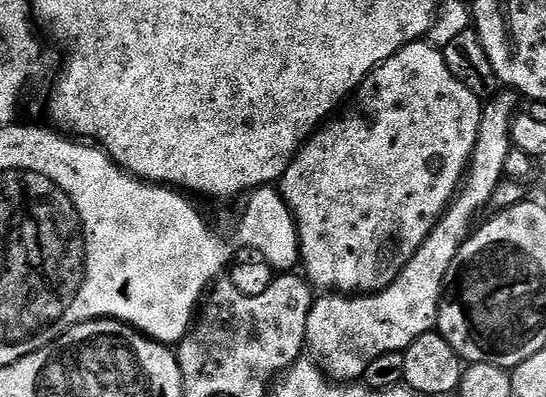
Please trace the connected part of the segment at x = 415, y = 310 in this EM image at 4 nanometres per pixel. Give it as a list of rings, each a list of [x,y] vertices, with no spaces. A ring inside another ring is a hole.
[[[502,89],[483,106],[480,133],[458,194],[450,200],[450,206],[424,245],[420,245],[412,261],[408,261],[392,285],[373,293],[326,293],[315,298],[314,307],[308,313],[306,347],[309,358],[331,380],[361,380],[364,369],[368,369],[376,357],[384,353],[405,352],[416,337],[424,337],[424,333],[437,328],[438,306],[448,269],[462,244],[470,238],[474,218],[491,204],[505,176],[505,161],[512,148],[510,125],[519,110],[518,102],[520,99],[515,92]]]

